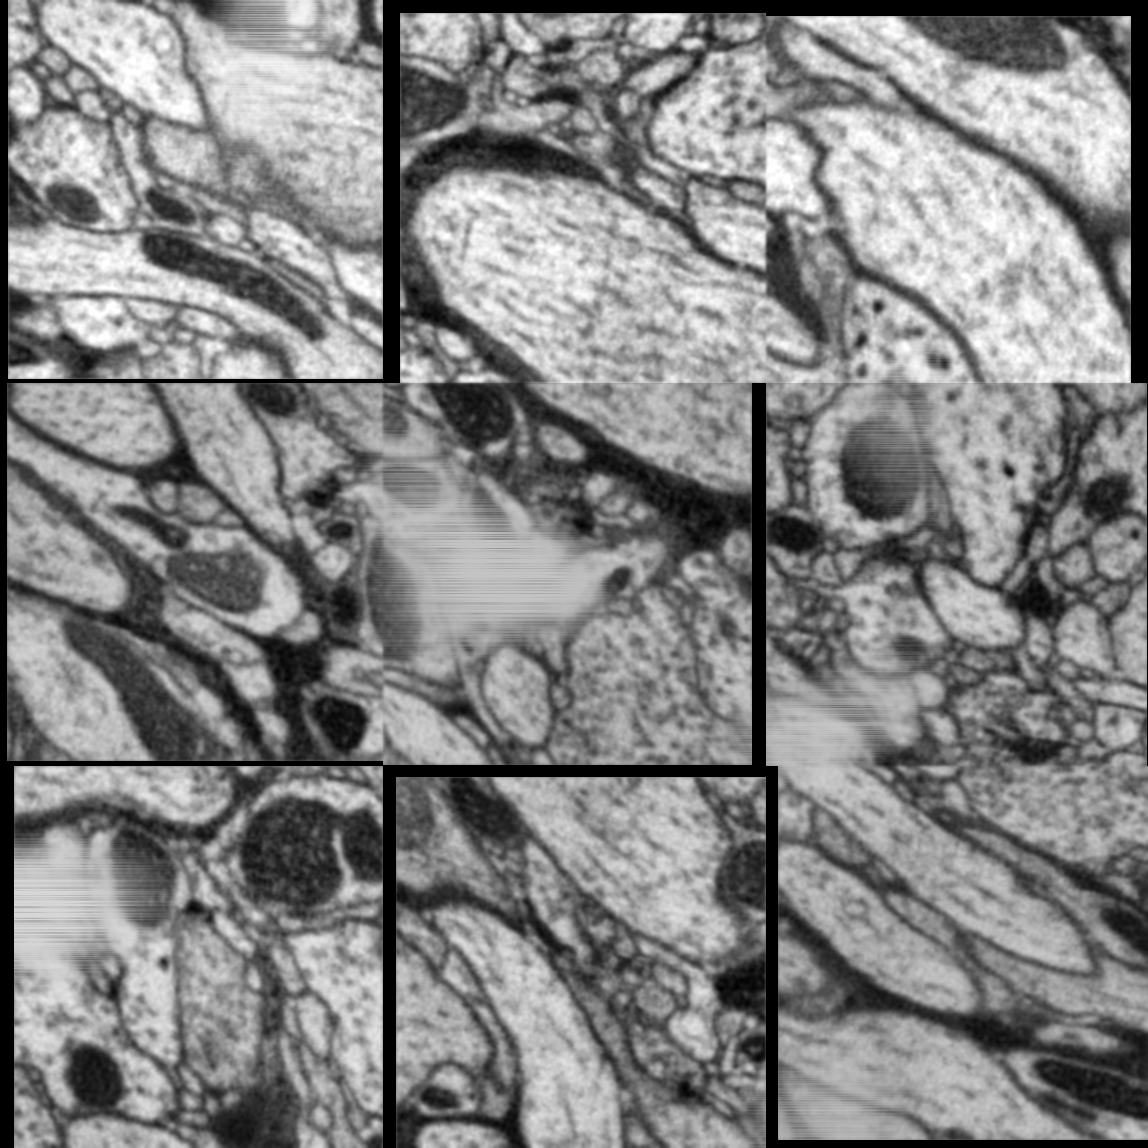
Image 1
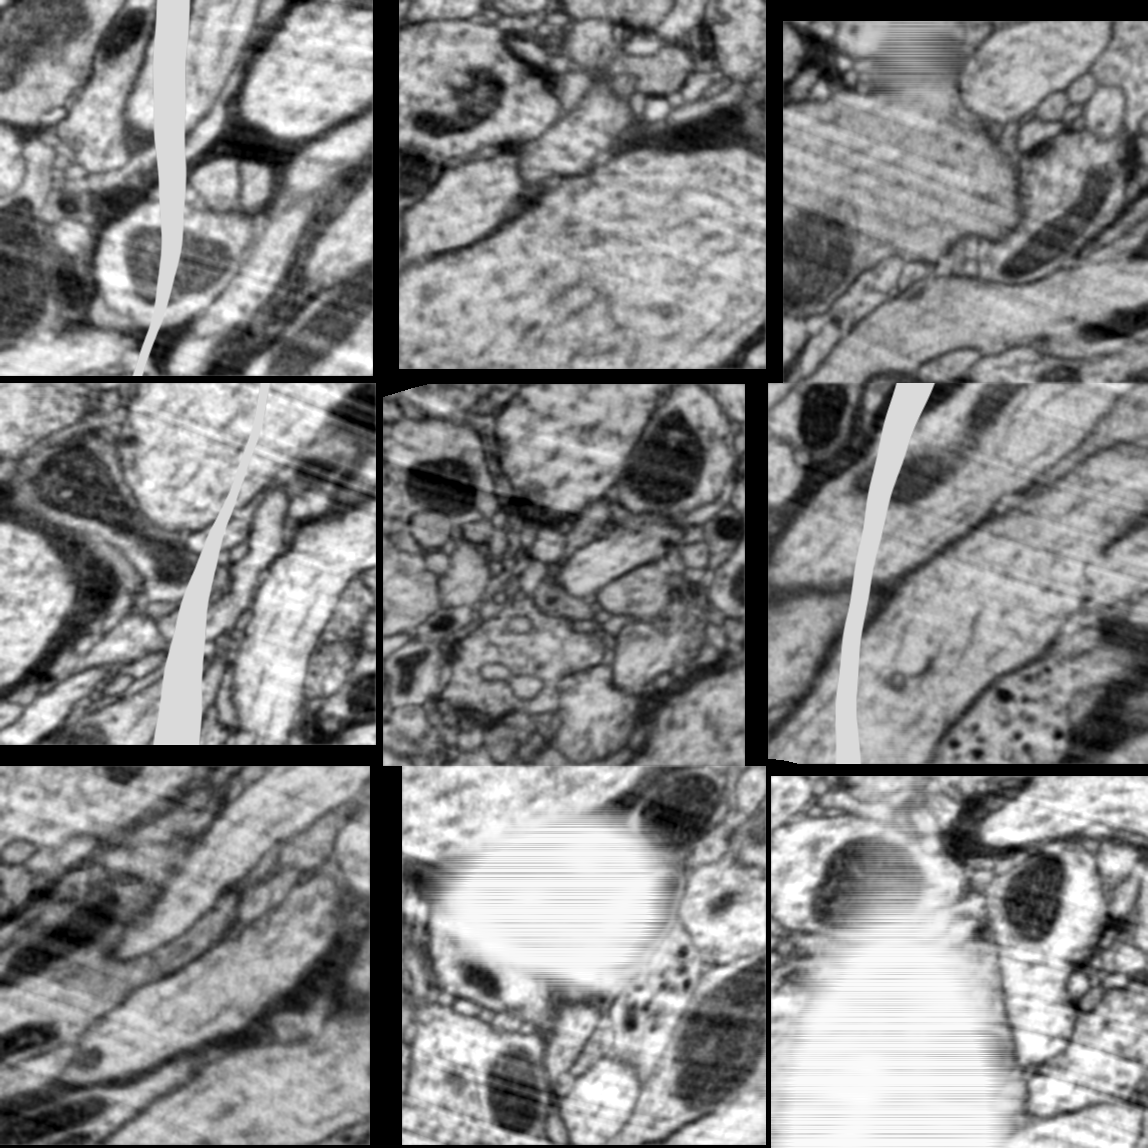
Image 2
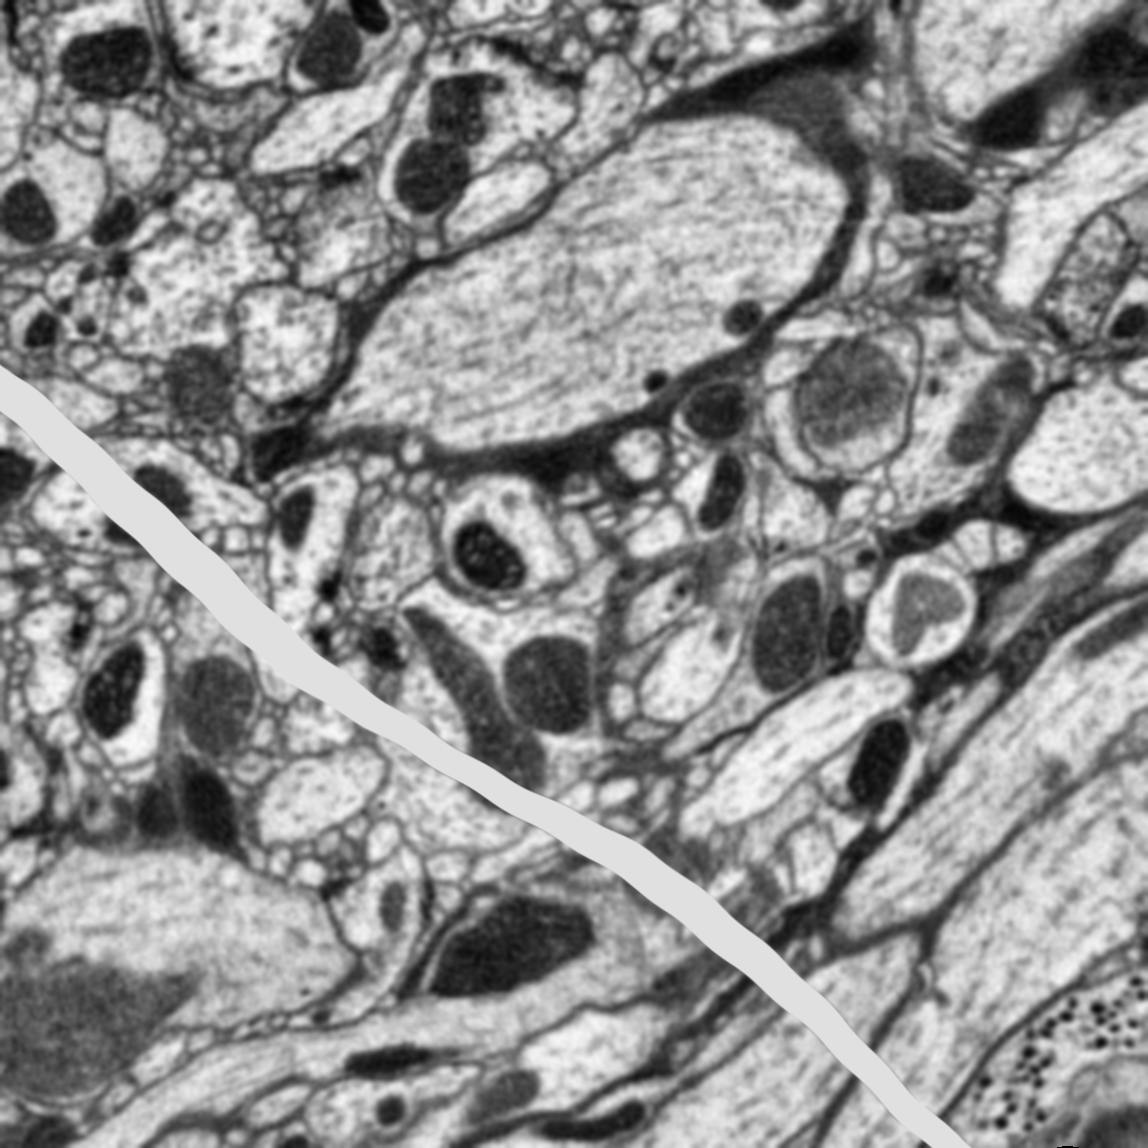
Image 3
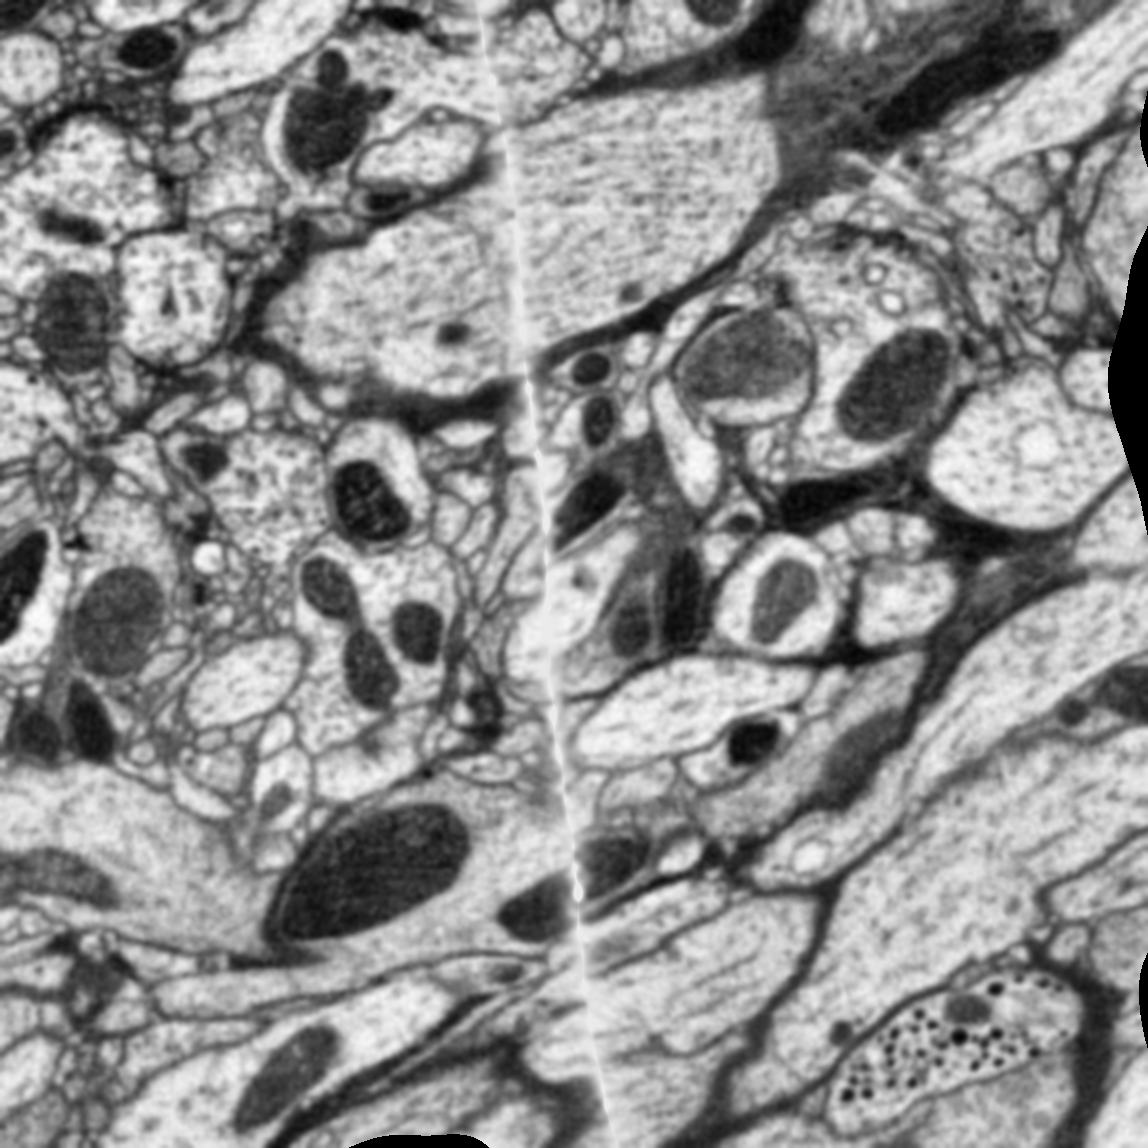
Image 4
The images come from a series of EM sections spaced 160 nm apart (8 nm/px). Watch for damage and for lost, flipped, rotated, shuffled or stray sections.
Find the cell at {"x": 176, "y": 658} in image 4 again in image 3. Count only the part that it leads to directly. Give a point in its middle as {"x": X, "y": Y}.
{"x": 248, "y": 770}

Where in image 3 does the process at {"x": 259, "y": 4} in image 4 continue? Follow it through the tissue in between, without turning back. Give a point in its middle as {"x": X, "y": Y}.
{"x": 312, "y": 130}

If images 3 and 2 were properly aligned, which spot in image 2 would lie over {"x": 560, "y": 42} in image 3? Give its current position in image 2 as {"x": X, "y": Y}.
{"x": 553, "y": 37}

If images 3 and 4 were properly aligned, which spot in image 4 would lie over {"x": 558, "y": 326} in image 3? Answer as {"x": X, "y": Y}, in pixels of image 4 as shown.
{"x": 448, "y": 305}

